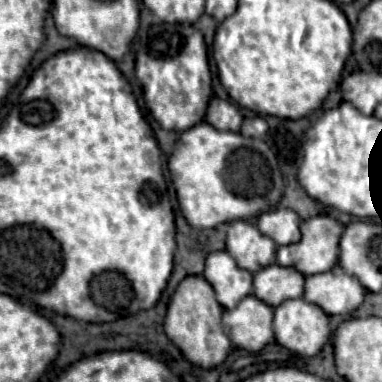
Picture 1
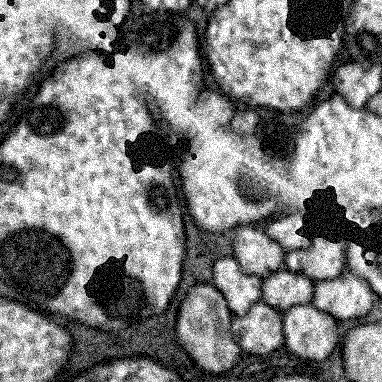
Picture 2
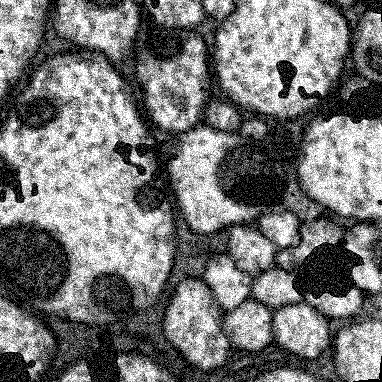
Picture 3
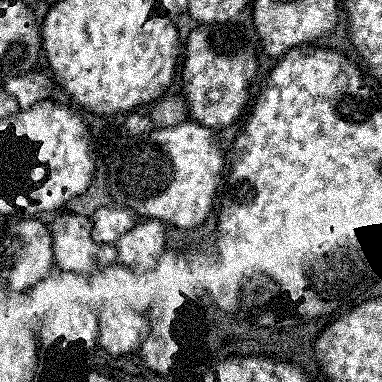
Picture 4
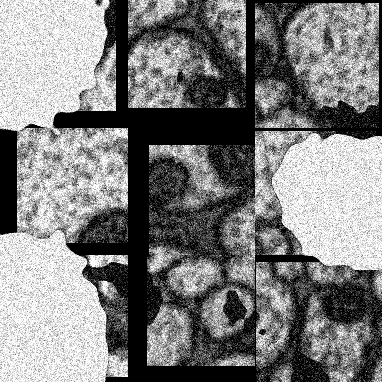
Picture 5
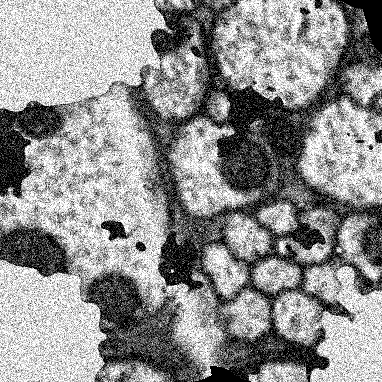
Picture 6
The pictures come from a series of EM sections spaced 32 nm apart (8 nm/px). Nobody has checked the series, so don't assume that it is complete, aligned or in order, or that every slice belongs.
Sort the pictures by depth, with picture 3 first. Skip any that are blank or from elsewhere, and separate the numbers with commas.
3, 4, 5, 1, 6, 2

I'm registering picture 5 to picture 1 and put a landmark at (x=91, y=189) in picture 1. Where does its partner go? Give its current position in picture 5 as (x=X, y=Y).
(x=52, y=177)

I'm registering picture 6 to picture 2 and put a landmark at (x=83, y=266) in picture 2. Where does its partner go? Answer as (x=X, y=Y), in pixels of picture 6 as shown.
(x=76, y=267)

